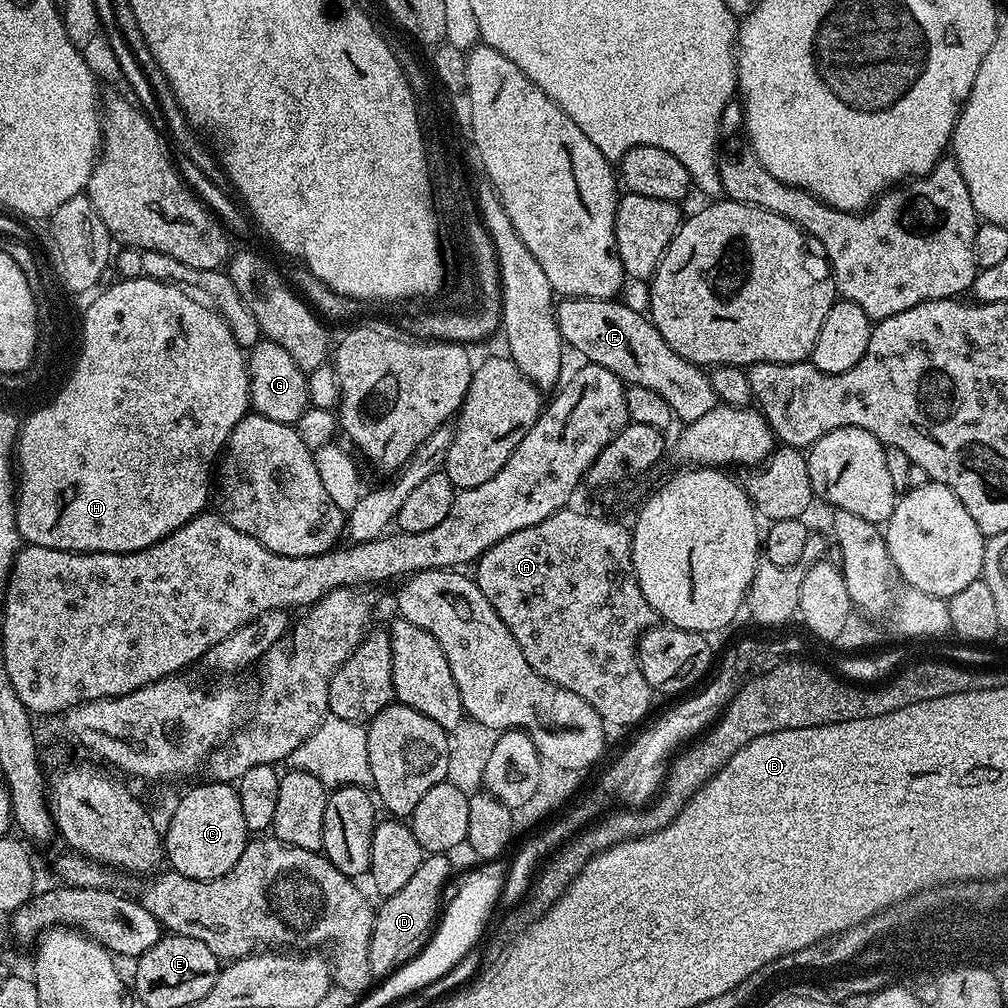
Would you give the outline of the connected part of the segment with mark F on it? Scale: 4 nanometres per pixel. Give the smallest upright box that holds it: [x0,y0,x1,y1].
[555,296,718,424]

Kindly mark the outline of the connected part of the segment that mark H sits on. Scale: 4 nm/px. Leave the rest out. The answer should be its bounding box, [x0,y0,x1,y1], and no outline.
[14,275,252,552]

